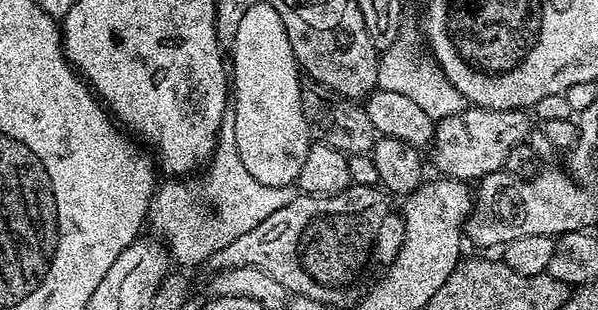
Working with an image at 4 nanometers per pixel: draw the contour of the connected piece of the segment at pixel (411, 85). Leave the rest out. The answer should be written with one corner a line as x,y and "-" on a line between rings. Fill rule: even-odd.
409,30
401,32
392,47
383,51
378,59
377,87
388,92
403,93
435,122
466,109
468,103
463,94
447,80
434,59
420,57
420,48
422,49
422,38
419,33
417,35

